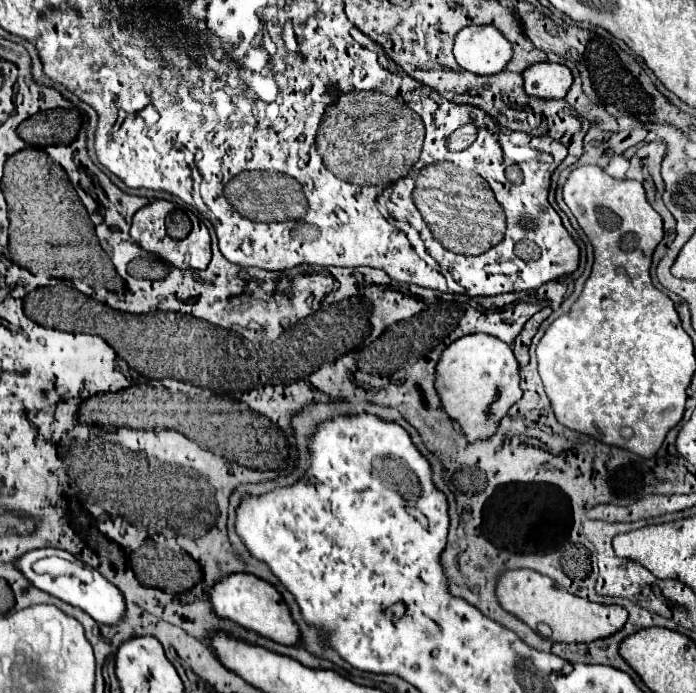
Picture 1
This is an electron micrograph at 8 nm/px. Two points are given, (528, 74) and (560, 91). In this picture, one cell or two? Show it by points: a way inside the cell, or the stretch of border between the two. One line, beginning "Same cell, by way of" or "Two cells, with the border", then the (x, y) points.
Same cell, by way of (547, 82)

